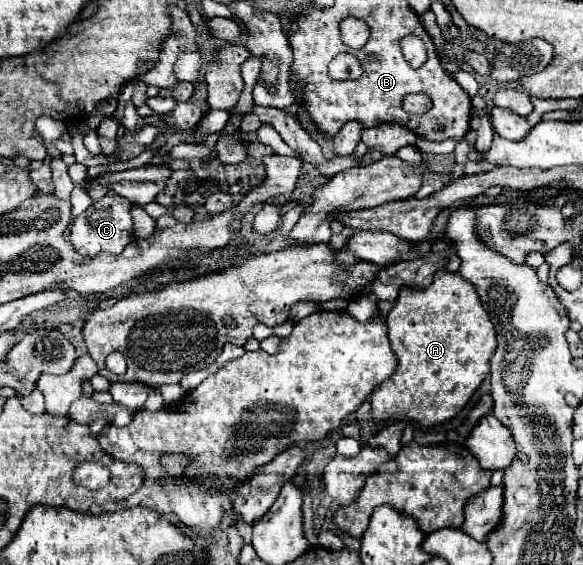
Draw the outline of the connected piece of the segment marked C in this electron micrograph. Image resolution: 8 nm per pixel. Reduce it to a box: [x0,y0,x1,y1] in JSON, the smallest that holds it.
[71,193,133,257]

